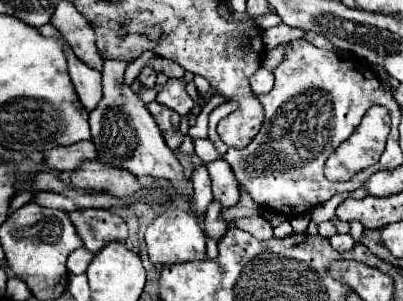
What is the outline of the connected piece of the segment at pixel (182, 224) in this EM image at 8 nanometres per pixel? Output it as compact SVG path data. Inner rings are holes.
M167 209L161 217L157 217L145 231L145 243L147 243L147 253L151 263L161 267L169 263L205 259L205 233L201 229L201 223L191 213L181 209Z

